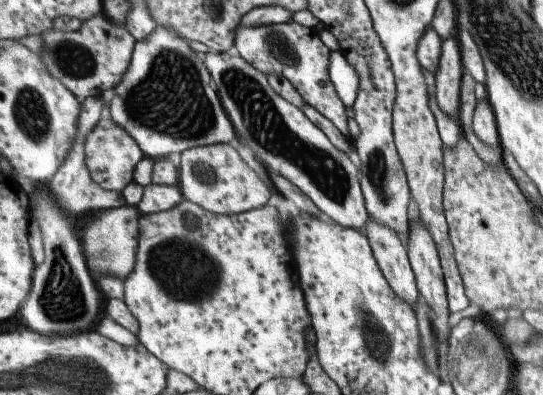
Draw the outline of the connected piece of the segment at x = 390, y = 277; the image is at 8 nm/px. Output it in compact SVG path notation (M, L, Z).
M371 221L366 230L369 242L372 243L373 258L389 288L399 300L413 306L415 310L420 295L407 258L406 247L387 226L379 226L377 222Z

